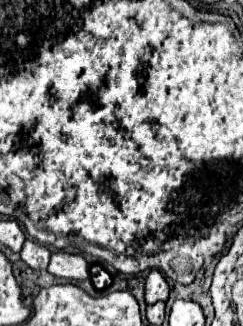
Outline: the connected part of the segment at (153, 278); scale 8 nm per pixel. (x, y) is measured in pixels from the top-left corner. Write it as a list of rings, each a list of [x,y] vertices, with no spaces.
[[[152,269],[148,273],[148,277],[146,277],[146,295],[144,295],[146,303],[152,305],[156,301],[166,301],[168,299],[168,291],[170,291],[170,287],[168,287],[164,275],[160,271]]]

